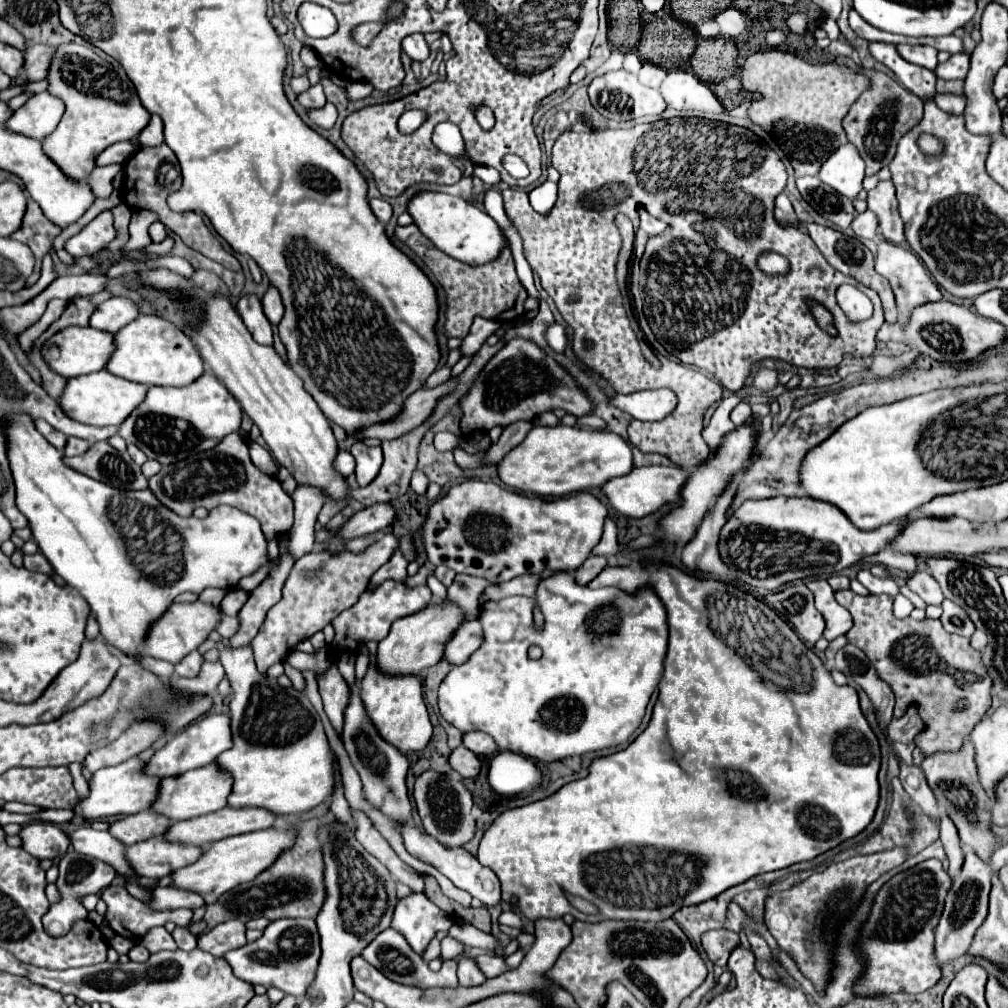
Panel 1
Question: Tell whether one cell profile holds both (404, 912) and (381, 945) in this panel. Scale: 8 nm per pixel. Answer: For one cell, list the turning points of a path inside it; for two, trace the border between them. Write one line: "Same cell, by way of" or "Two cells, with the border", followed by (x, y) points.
Two cells, with the border (391, 926), (397, 933), (401, 933), (415, 953), (422, 954)

